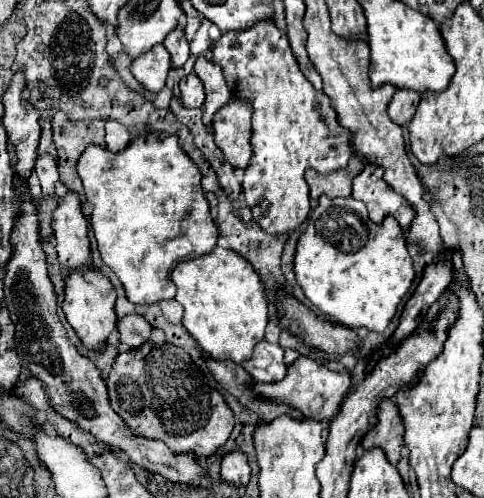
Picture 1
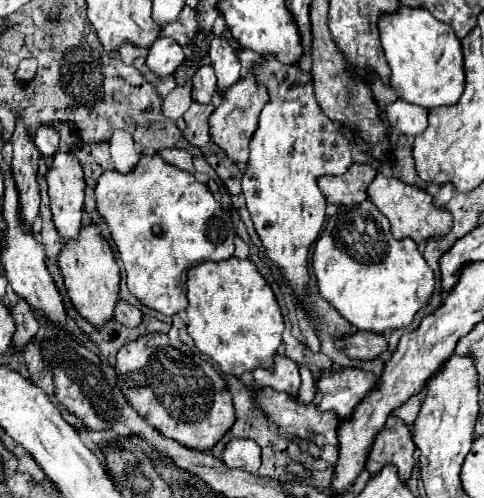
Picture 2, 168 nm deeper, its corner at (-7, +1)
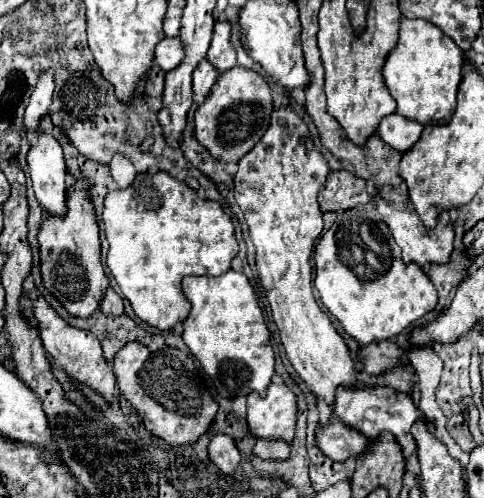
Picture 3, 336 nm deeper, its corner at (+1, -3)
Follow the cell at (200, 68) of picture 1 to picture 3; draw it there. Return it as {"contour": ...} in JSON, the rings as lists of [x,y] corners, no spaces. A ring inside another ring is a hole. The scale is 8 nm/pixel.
{"contour":[[[216,18],[216,26],[214,26],[214,36],[212,36],[212,44],[208,50],[208,60],[212,64],[216,64],[216,68],[220,72],[226,72],[230,68],[236,66],[236,50],[230,42],[230,22],[228,20],[218,20]]]}

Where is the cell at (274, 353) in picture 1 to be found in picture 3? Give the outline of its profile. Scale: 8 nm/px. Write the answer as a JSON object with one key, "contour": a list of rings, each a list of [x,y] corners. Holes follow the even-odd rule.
{"contour":[[[270,384],[266,396],[248,394],[248,430],[250,434],[258,438],[274,438],[284,440],[286,444],[292,444],[294,440],[294,428],[296,428],[296,396],[290,392],[286,384]]]}

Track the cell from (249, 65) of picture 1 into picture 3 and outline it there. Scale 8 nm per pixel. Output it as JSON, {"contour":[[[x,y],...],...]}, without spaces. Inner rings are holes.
{"contour":[[[284,106],[274,110],[268,132],[238,166],[234,174],[236,202],[244,212],[250,238],[256,246],[256,270],[266,290],[272,318],[280,330],[286,356],[316,402],[324,400],[334,408],[336,388],[354,388],[356,370],[348,346],[312,294],[310,256],[324,230],[318,192],[330,172],[328,162],[314,150],[304,120],[290,106]]]}

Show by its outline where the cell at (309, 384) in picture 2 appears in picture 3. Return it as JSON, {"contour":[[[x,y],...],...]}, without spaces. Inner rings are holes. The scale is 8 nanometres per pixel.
{"contour":[[[258,439],[253,448],[253,455],[261,459],[287,459],[290,455],[290,446],[282,440]]]}

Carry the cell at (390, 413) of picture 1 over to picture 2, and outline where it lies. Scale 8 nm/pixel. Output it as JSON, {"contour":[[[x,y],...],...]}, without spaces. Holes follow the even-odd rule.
{"contour":[[[388,416],[386,430],[382,430],[368,454],[366,470],[370,474],[376,474],[382,466],[394,464],[398,468],[400,478],[406,482],[410,478],[410,472],[414,468],[414,442],[410,438],[410,430],[398,416]]]}

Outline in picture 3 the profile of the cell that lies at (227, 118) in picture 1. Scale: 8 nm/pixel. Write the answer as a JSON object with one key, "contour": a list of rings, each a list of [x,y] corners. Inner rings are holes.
{"contour":[[[234,66],[218,76],[206,100],[196,108],[196,138],[216,160],[238,162],[260,142],[268,130],[272,110],[272,92],[264,76],[254,70]]]}

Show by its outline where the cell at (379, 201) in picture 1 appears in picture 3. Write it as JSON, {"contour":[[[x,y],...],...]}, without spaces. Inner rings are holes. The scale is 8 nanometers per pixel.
{"contour":[[[374,200],[376,210],[382,214],[384,222],[388,224],[396,244],[402,248],[402,258],[406,264],[446,264],[450,260],[450,254],[454,250],[454,224],[448,216],[448,212],[444,212],[444,216],[440,216],[440,226],[436,226],[434,230],[424,228],[422,220],[416,216],[416,212],[412,212],[412,216],[408,212],[400,212],[396,208],[392,208],[390,204],[384,204],[384,200]]]}

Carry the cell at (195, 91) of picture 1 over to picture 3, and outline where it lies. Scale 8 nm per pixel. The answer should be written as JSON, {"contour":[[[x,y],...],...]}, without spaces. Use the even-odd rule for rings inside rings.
{"contour":[[[206,58],[196,66],[194,70],[194,102],[196,104],[202,104],[204,98],[208,96],[210,88],[214,86],[218,78],[218,70],[216,66],[212,66]]]}

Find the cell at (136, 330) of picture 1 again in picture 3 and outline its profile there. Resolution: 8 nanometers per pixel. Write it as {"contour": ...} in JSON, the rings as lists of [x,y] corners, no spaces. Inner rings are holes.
{"contour":[[[108,288],[104,294],[104,300],[100,304],[100,310],[110,316],[120,316],[120,314],[124,314],[124,302],[112,288]]]}

